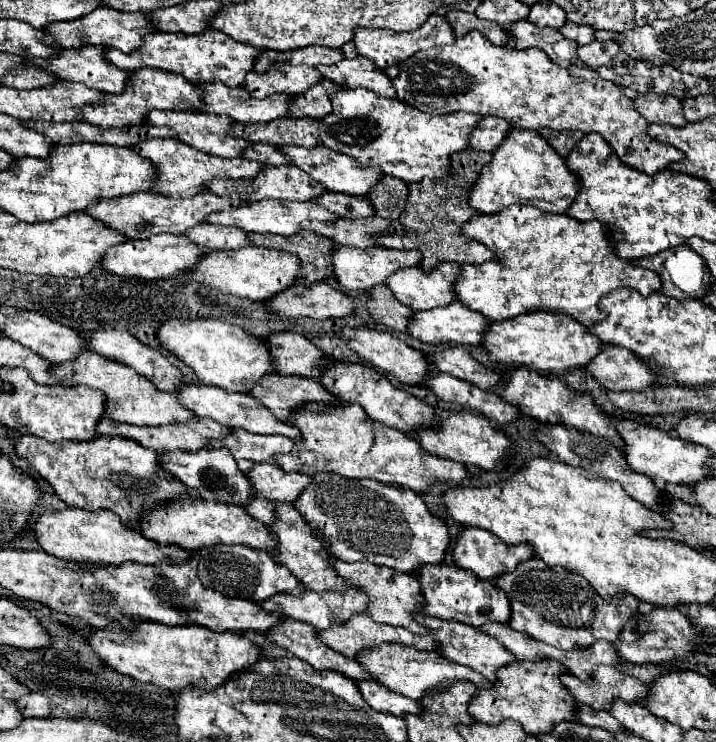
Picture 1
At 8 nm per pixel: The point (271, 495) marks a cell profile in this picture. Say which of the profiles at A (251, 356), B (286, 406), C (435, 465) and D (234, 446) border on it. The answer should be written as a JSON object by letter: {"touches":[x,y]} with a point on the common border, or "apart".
{"A":"apart","B":"apart","C":{"touches":[289,471]},"D":{"touches":[258,461]}}

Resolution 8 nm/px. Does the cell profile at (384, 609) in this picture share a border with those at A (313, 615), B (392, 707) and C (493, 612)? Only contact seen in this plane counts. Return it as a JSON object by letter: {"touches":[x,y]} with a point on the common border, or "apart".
{"A":{"touches":[364,594]},"B":"apart","C":{"touches":[420,590]}}

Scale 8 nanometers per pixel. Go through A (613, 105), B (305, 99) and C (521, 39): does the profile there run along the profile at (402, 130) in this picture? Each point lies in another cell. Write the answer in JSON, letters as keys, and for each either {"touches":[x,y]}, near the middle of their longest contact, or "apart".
{"A":{"touches":[436,114]},"B":{"touches":[331,107]},"C":"apart"}

